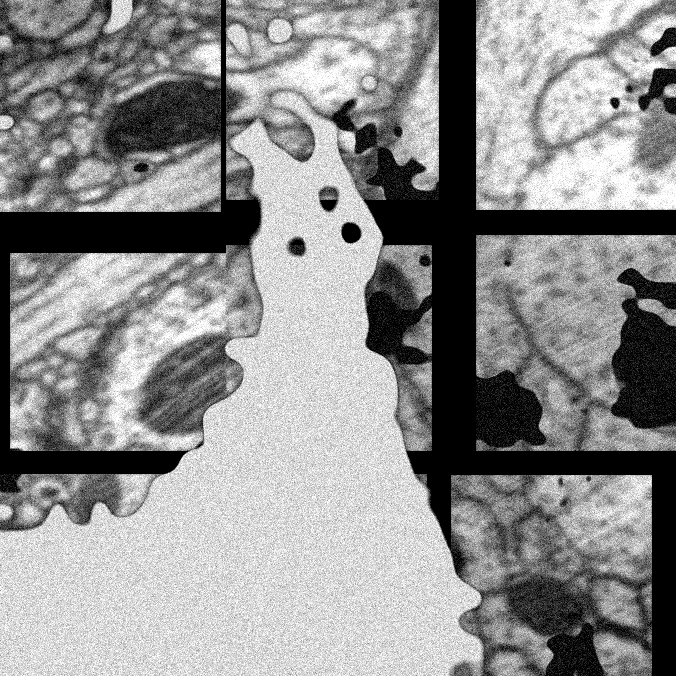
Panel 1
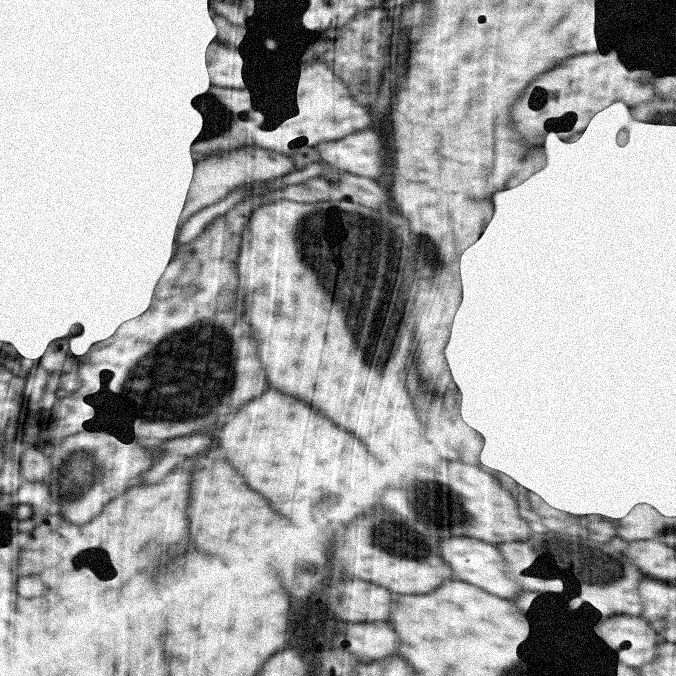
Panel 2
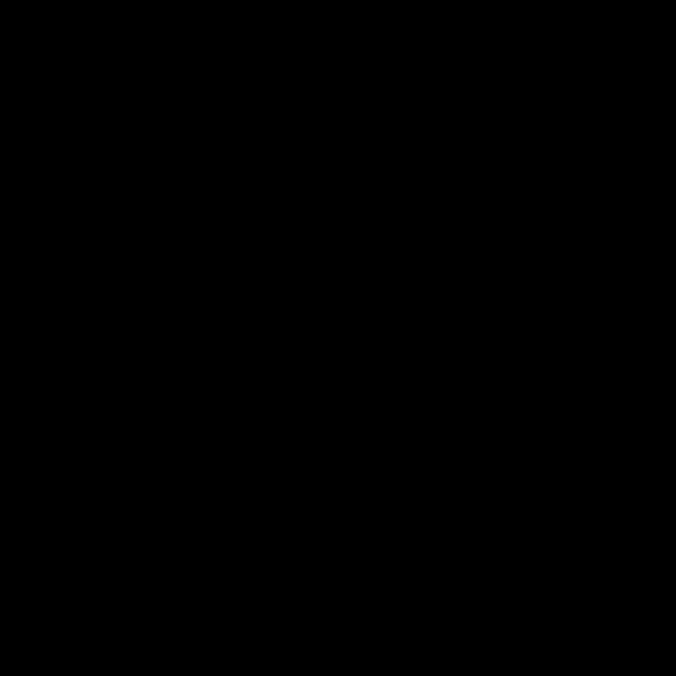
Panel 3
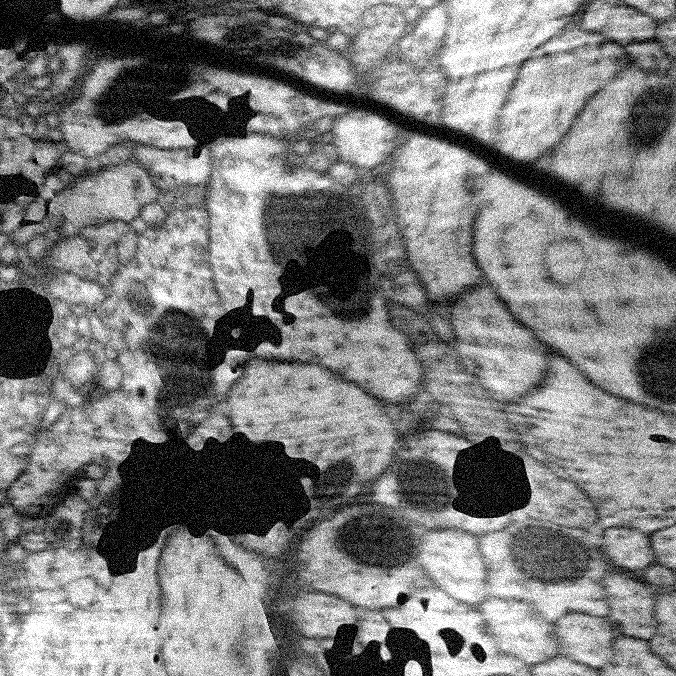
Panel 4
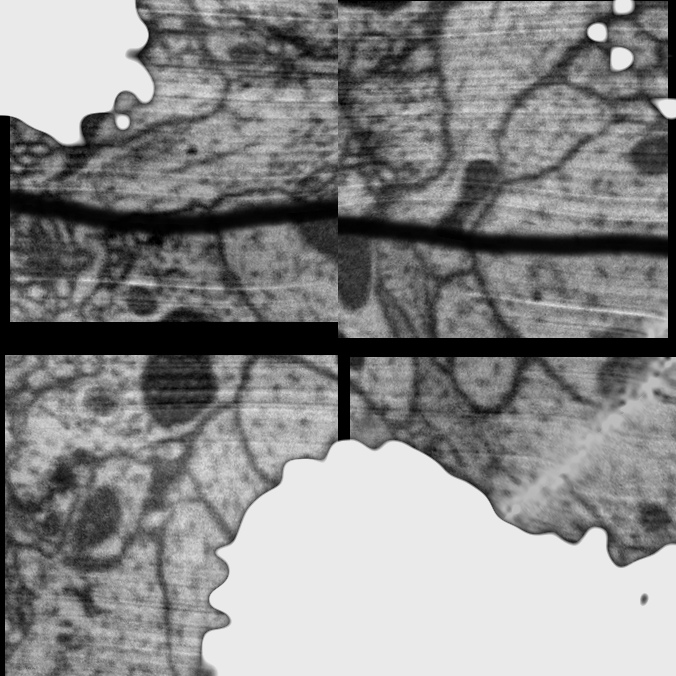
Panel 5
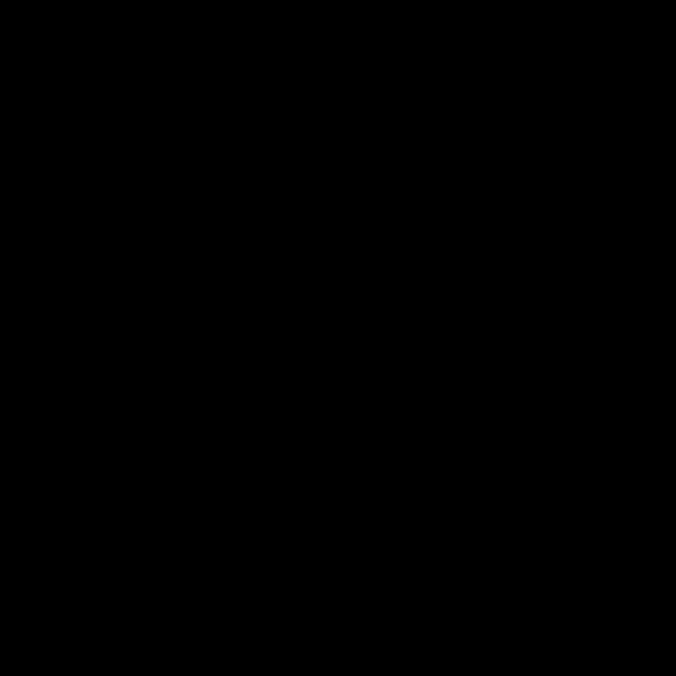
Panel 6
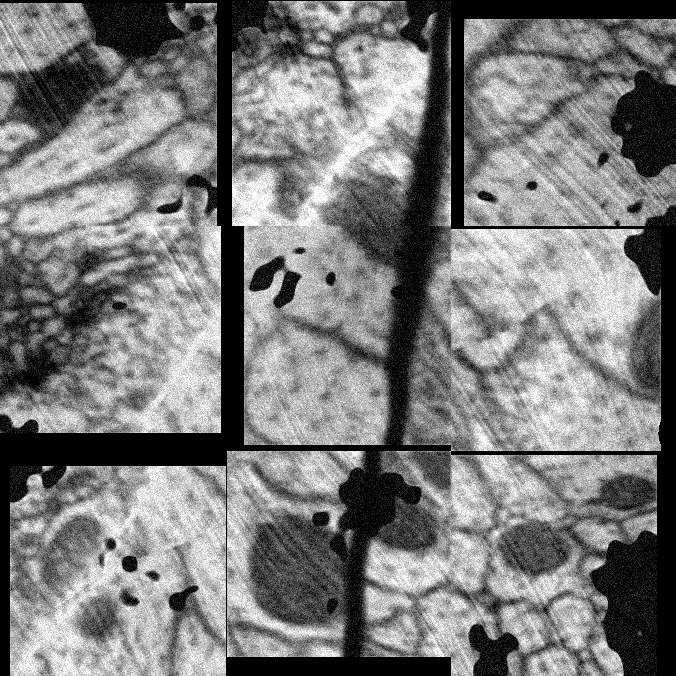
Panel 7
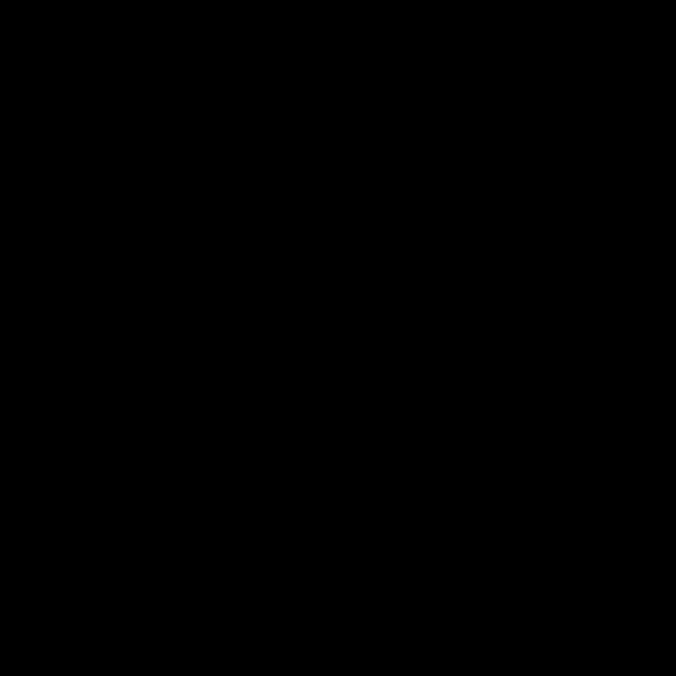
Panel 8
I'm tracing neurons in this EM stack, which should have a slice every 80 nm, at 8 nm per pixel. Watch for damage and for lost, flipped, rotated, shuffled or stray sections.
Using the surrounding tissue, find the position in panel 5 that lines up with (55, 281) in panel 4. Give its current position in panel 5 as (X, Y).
(27, 262)

